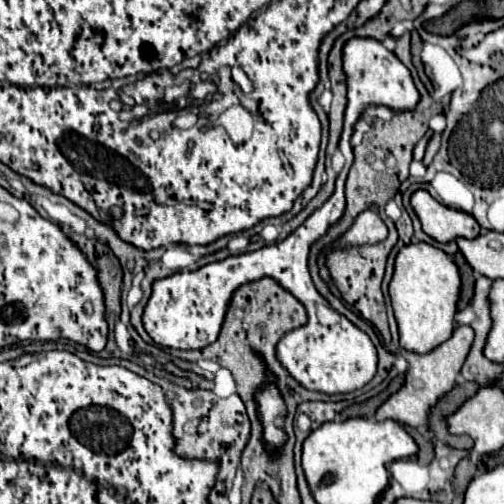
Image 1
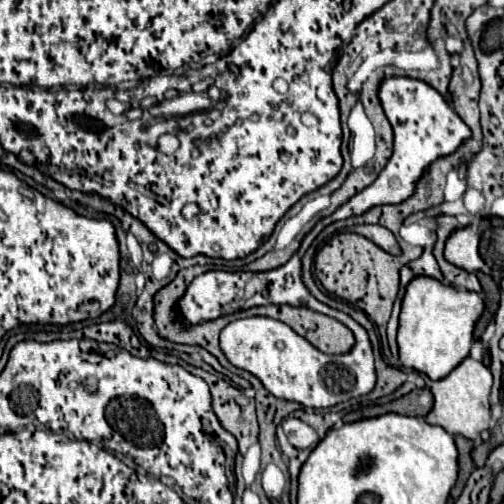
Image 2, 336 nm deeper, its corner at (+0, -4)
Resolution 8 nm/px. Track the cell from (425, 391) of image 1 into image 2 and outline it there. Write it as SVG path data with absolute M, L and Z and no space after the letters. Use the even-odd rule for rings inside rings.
M467 356L449 376L441 380L431 380L425 376L425 384L431 390L435 402L431 412L425 416L425 422L441 426L449 434L461 434L471 440L479 440L485 430L489 430L491 424L491 412L489 412L489 392L491 392L491 372L489 368Z

